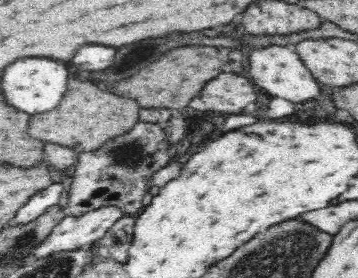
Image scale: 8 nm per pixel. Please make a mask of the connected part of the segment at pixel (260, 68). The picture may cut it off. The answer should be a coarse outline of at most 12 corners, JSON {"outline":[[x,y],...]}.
{"outline":[[292,47],[250,52],[248,76],[293,103],[323,95]]}

